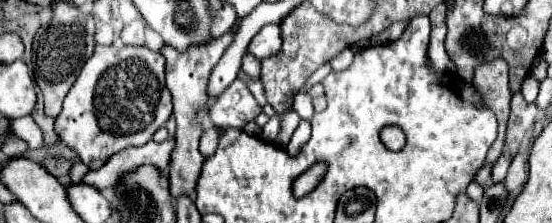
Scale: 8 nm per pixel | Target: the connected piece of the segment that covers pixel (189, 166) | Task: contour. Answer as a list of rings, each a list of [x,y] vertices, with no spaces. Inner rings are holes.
[[[232,32],[224,34],[218,40],[212,42],[204,42],[198,46],[188,46],[188,50],[178,52],[172,46],[164,44],[160,48],[160,54],[166,60],[166,86],[172,94],[172,102],[174,102],[174,118],[176,118],[176,150],[172,152],[172,160],[170,160],[170,192],[172,196],[180,196],[180,194],[188,194],[190,198],[196,198],[196,180],[200,176],[202,164],[204,164],[204,156],[198,150],[198,142],[202,136],[202,120],[210,110],[210,98],[206,96],[206,84],[210,78],[212,68],[218,64],[218,60],[222,58],[224,50],[232,44]]]

